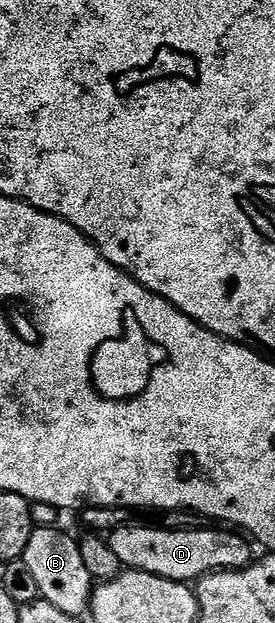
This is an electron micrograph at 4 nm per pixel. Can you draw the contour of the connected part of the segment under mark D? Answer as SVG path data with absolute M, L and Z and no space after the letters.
M138 523L115 530L113 534L108 534L107 540L125 569L147 571L151 575L186 583L196 582L198 577L216 573L219 569L244 569L254 560L255 554L249 550L250 542L240 532L226 531L221 527L201 528L151 529L144 523Z

